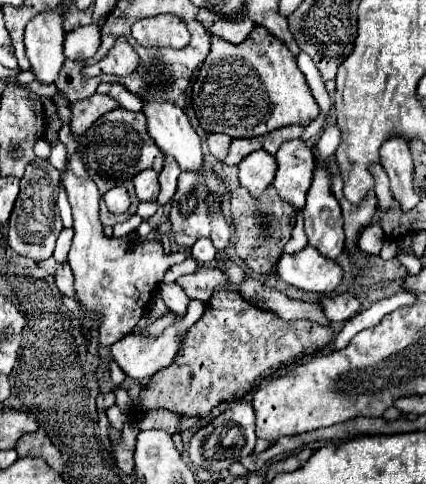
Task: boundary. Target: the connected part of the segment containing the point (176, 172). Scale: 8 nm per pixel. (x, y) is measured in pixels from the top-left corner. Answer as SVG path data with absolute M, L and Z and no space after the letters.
M164 154L164 168L162 168L162 172L160 172L160 178L158 178L158 182L160 182L160 196L158 196L158 202L164 206L172 196L174 196L174 192L176 192L176 180L178 180L178 176L180 176L180 166L176 166L176 160L174 158L168 158L166 154Z

